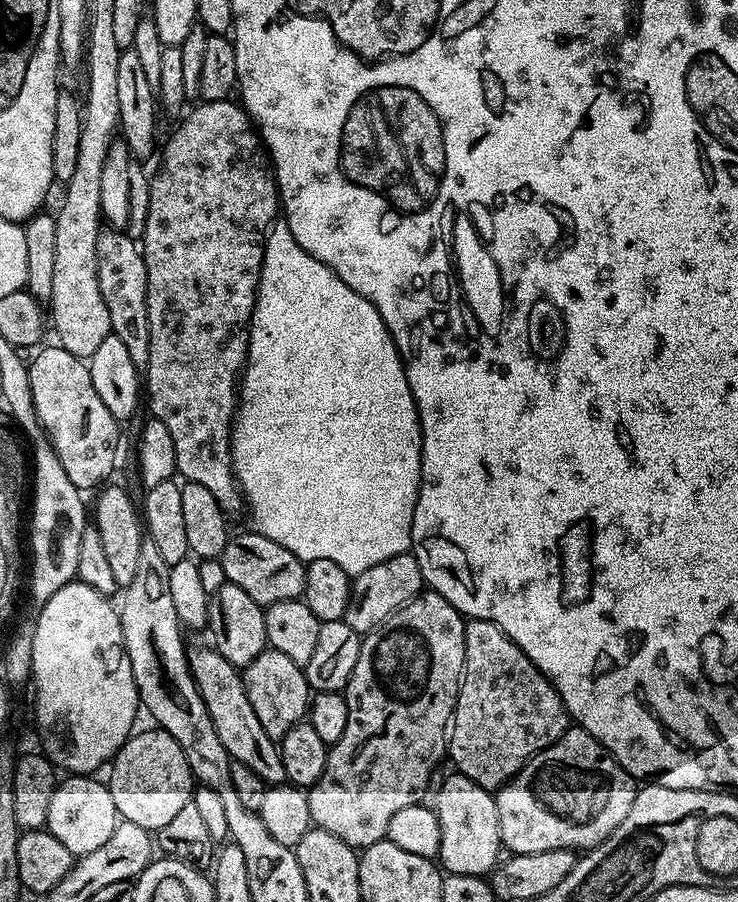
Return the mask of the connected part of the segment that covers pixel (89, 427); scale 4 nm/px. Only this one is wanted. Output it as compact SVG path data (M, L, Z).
M59 346L43 348L35 353L36 357L31 357L28 366L36 417L40 427L48 433L52 448L58 454L58 462L62 462L70 482L74 482L74 486L81 490L99 489L109 479L107 476L111 474L112 467L116 464L116 439L120 436L119 430L116 429L119 428L118 421L110 414L110 410L106 410L102 398L98 398L94 390L94 382L90 382L90 370L81 357L70 354Z

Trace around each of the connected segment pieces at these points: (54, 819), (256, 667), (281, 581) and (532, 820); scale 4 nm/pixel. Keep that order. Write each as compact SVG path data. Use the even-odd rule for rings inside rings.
M72 774L64 779L57 783L50 798L50 806L46 810L46 831L54 834L54 838L58 838L58 842L62 842L62 846L66 846L73 857L79 858L90 854L90 850L98 850L98 846L110 839L118 817L114 798L110 798L110 790L103 779L88 774Z
M267 647L262 654L258 654L258 658L254 658L254 662L243 669L242 675L250 706L254 706L254 714L258 714L262 730L266 730L272 740L279 742L286 730L305 719L310 703L310 689L303 667L290 662L286 654L278 654L278 650Z
M247 530L241 536L233 535L218 557L222 562L222 570L226 570L229 584L242 586L254 602L267 606L283 600L298 600L304 595L306 582L305 561L299 560L286 546L278 546L270 538L266 538L258 531Z
M570 726L558 742L529 758L520 773L501 785L495 793L500 843L512 854L597 848L603 840L610 838L610 834L614 834L614 830L618 830L618 826L622 826L626 814L630 814L634 806L637 791L637 781L587 730Z

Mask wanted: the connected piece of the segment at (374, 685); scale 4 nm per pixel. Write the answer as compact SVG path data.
M431 590L421 591L419 596L415 596L410 603L402 605L393 616L386 618L372 632L367 633L361 639L358 663L354 665L354 670L348 679L348 685L344 687L344 697L346 698L346 730L342 730L342 738L331 745L328 749L326 766L322 778L307 789L308 801L310 802L310 818L315 827L326 830L334 834L334 838L342 838L346 846L363 850L374 842L385 839L388 834L390 818L398 814L398 810L406 810L406 806L417 803L423 797L425 790L433 783L432 771L440 764L440 759L445 759L448 747L448 733L450 731L450 721L452 712L456 709L456 695L460 689L460 678L464 674L464 626L465 617L460 615L446 598L442 598L437 592Z

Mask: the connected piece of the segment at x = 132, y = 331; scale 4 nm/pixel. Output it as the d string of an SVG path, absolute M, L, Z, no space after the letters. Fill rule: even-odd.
M101 227L96 247L96 277L98 290L102 290L102 302L110 313L111 335L117 336L126 345L130 359L139 370L147 369L150 362L150 314L148 313L148 275L141 245L130 239L127 231Z

